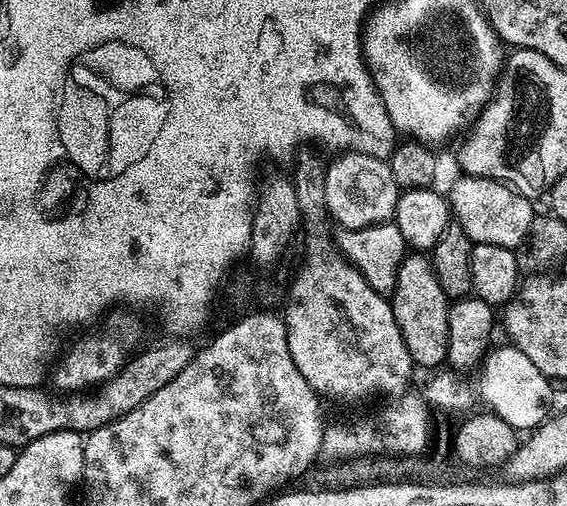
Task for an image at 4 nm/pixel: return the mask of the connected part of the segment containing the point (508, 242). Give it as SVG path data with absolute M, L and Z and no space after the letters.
M459 175L451 185L449 204L454 218L469 235L472 243L497 243L497 247L506 249L518 250L537 216L537 209L531 206L534 205L532 198L488 177Z

